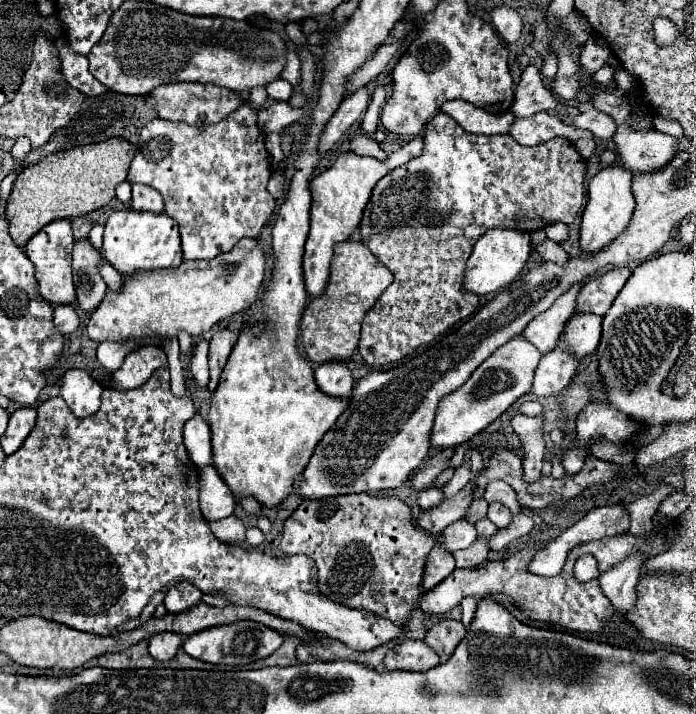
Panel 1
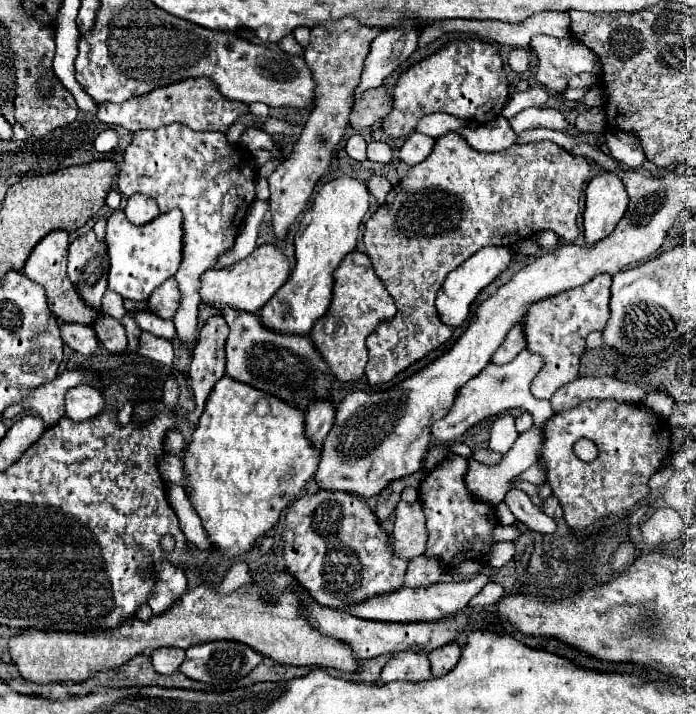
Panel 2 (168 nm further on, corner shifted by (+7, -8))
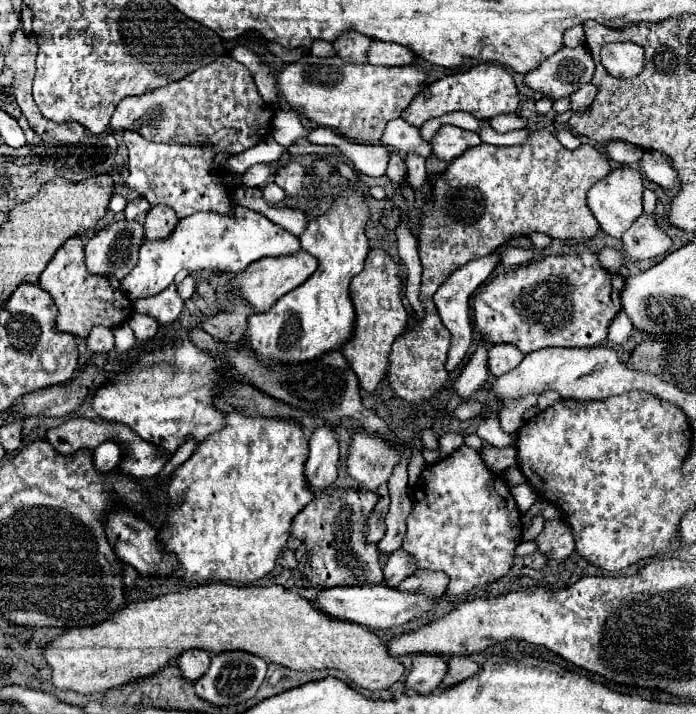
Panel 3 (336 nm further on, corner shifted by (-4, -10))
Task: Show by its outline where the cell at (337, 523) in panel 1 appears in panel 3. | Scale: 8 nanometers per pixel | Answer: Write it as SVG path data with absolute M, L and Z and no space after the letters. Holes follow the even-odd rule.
M337 488L331 494L317 494L313 502L295 516L291 534L309 546L311 562L307 566L307 580L313 586L333 588L339 584L383 584L383 570L379 566L381 554L375 544L367 544L363 538L365 520L373 512L375 502L375 492Z

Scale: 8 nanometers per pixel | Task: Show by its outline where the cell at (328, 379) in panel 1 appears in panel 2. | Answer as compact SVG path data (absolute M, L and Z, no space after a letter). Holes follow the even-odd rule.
M312 402L306 412L306 436L320 446L334 424L336 406L334 402Z

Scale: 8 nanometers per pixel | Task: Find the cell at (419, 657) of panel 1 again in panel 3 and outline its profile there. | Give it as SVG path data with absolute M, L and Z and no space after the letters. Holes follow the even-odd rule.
M415 654L413 668L407 676L405 688L419 694L431 694L441 686L443 676L447 674L447 664L443 658L433 654Z

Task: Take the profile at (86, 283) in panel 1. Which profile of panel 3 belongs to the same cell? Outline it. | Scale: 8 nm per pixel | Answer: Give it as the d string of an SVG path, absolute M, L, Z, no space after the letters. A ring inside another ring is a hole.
M123 220L123 222L115 222L107 228L103 228L101 232L97 232L85 246L85 262L87 268L93 274L103 274L103 276L115 276L119 282L131 272L131 268L135 266L135 260L139 256L139 244L143 244L145 234L143 234L143 224L139 224L137 220Z

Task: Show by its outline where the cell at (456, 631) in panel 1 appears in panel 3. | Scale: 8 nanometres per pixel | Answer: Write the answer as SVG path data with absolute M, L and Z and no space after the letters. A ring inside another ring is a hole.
M453 656L451 662L449 662L449 672L447 672L445 680L441 682L441 688L445 690L445 688L455 684L461 684L463 680L467 680L467 678L471 678L475 674L479 674L479 666L471 658L467 658L467 656Z

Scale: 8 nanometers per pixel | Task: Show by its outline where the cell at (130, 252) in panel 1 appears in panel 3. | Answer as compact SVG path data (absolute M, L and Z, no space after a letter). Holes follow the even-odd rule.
M235 206L235 216L219 216L217 212L195 212L187 218L181 218L167 240L143 242L143 246L139 248L139 262L121 282L121 290L125 290L131 300L149 298L165 290L179 270L221 270L227 274L239 274L243 272L243 268L259 258L295 254L297 250L301 250L301 242L297 236L249 208Z

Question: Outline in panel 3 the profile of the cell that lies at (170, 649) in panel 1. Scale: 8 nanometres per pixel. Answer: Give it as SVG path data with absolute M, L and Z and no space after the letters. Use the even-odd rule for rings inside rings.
M187 650L183 652L183 656L177 658L177 666L181 668L183 676L189 682L195 682L199 680L199 676L205 676L209 664L211 664L211 654L203 650Z

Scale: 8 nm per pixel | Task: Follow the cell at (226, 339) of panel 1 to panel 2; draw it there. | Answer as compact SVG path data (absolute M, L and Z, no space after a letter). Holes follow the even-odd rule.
M212 316L198 334L190 364L190 388L194 392L198 412L202 412L214 384L226 374L226 338L228 324L222 316Z

